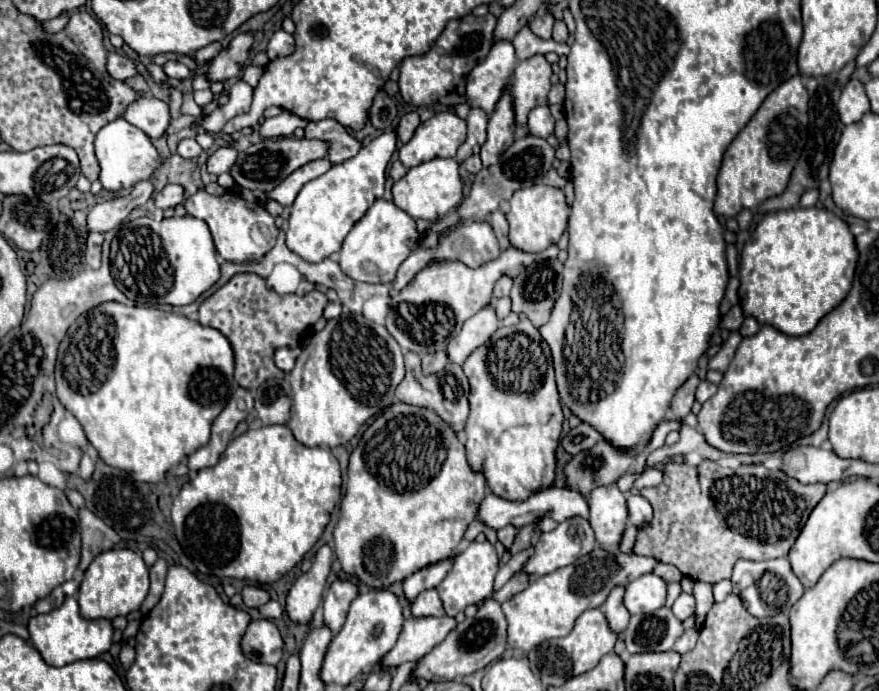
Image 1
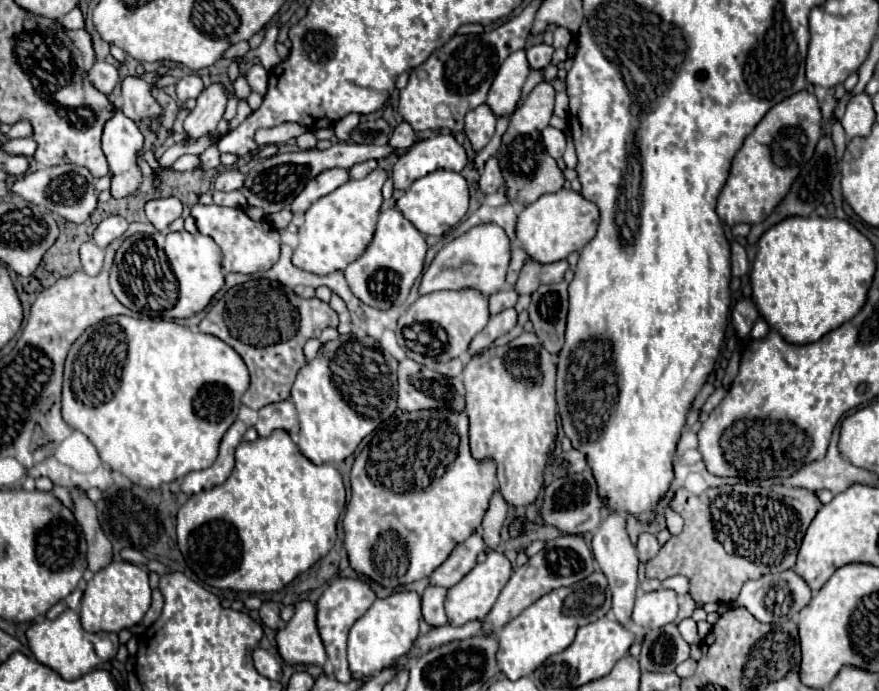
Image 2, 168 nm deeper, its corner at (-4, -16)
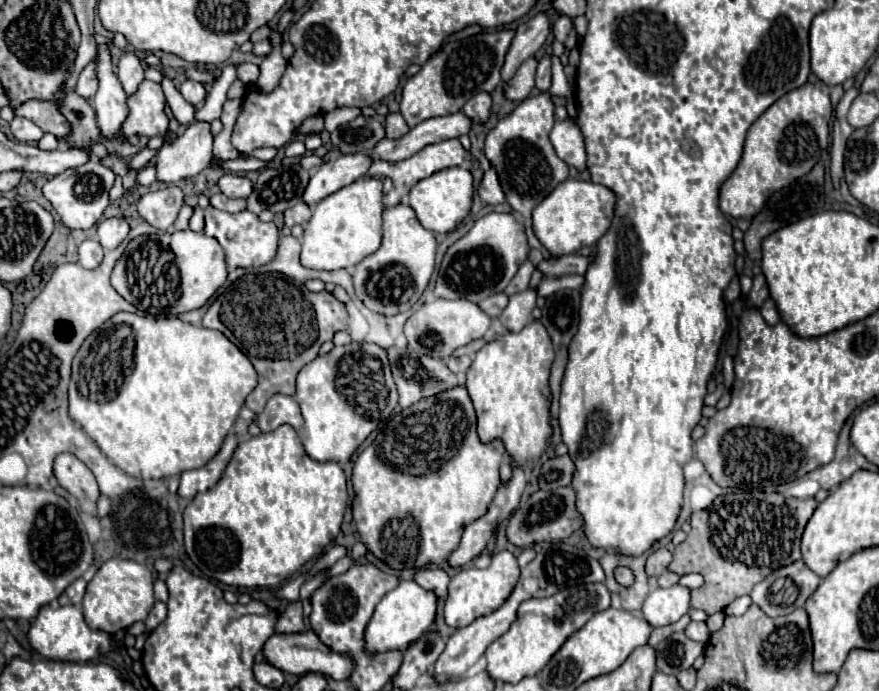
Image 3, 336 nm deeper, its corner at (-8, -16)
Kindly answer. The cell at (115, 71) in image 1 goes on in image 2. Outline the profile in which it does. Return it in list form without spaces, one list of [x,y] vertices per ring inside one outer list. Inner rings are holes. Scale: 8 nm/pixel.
[[[96,60],[96,62],[92,64],[90,72],[88,72],[88,80],[90,80],[90,84],[92,84],[96,90],[100,90],[102,94],[110,96],[120,78],[118,78],[118,70],[116,70],[112,64]]]

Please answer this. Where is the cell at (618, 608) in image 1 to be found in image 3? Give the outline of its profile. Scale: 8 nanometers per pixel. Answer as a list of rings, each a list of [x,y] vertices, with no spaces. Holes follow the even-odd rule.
[[[616,566],[614,576],[616,576],[616,582],[624,588],[630,588],[634,584],[634,572],[628,566]]]

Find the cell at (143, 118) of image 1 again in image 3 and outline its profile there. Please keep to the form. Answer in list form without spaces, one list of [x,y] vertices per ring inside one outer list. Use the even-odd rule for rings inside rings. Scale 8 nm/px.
[[[124,52],[118,62],[118,80],[124,86],[124,92],[132,96],[138,90],[138,84],[144,80],[144,64],[130,52]]]

